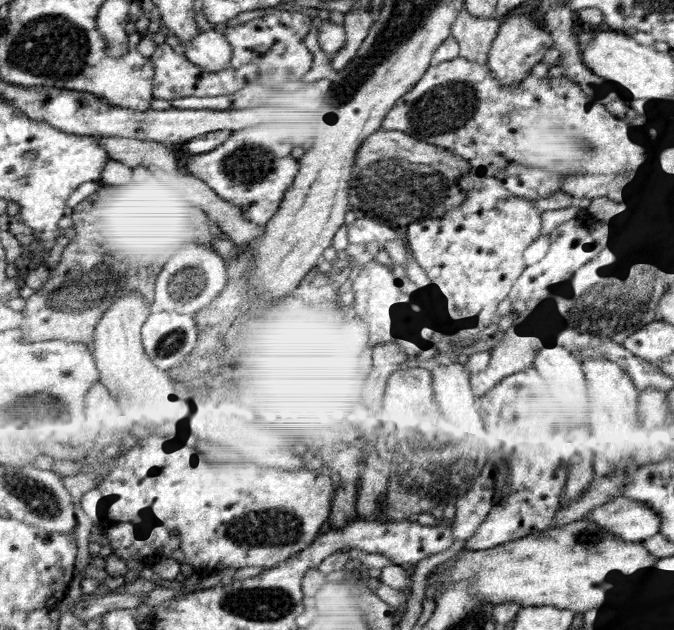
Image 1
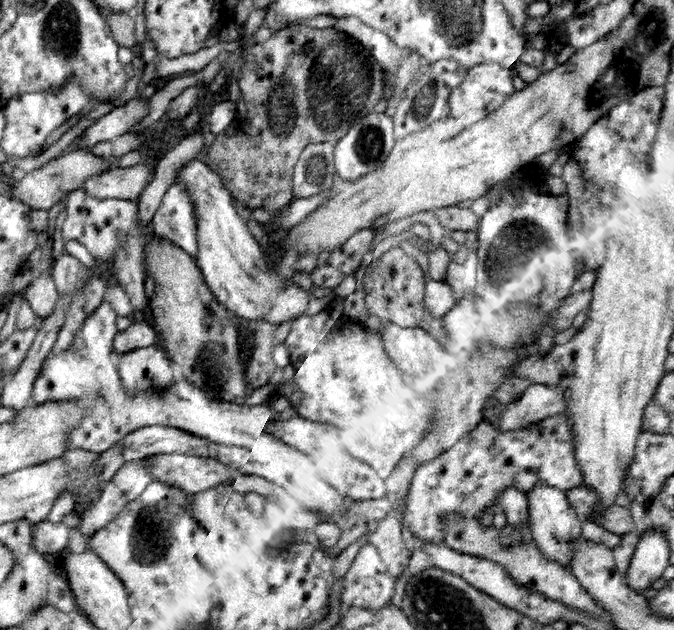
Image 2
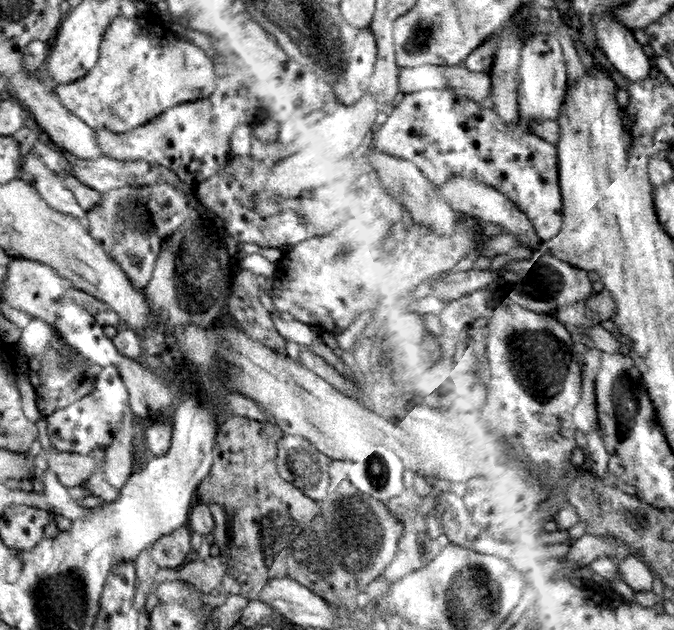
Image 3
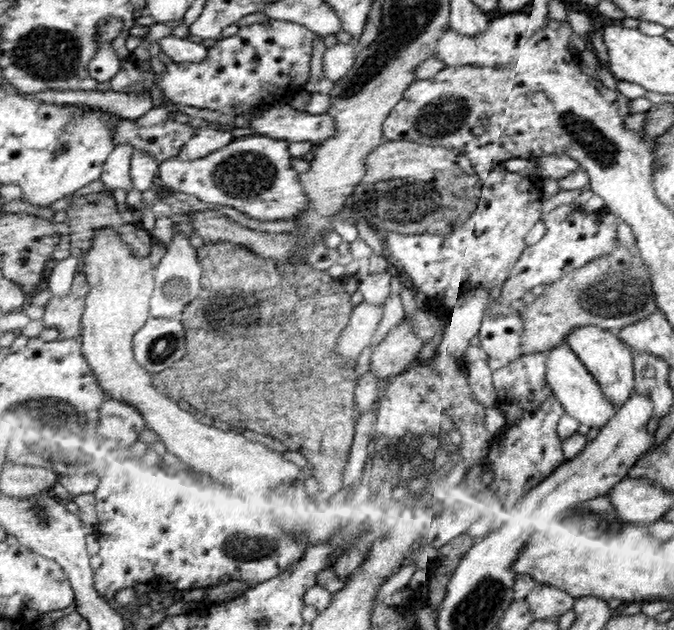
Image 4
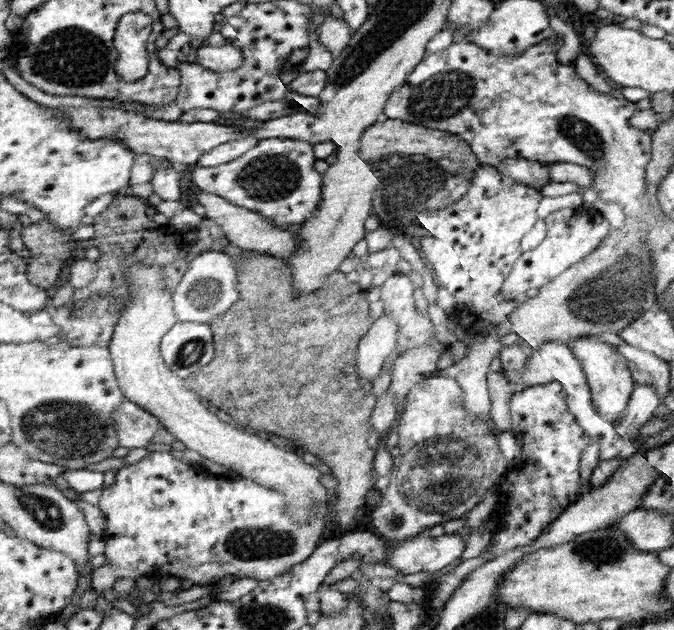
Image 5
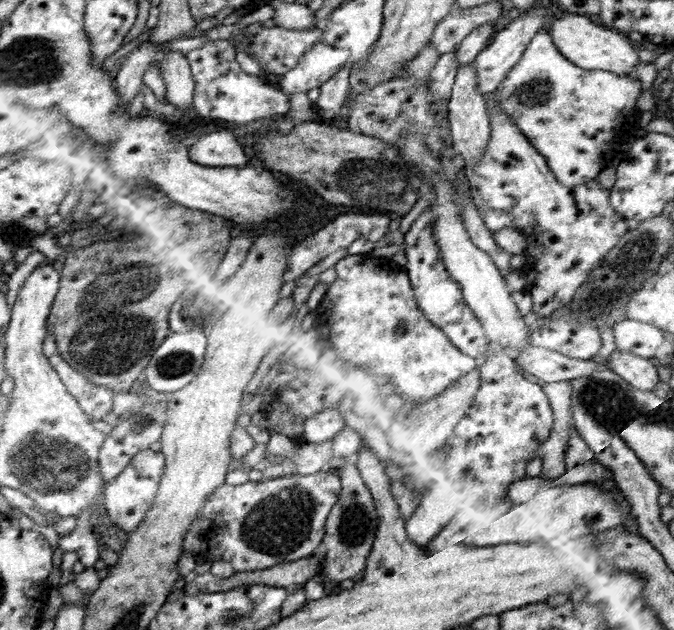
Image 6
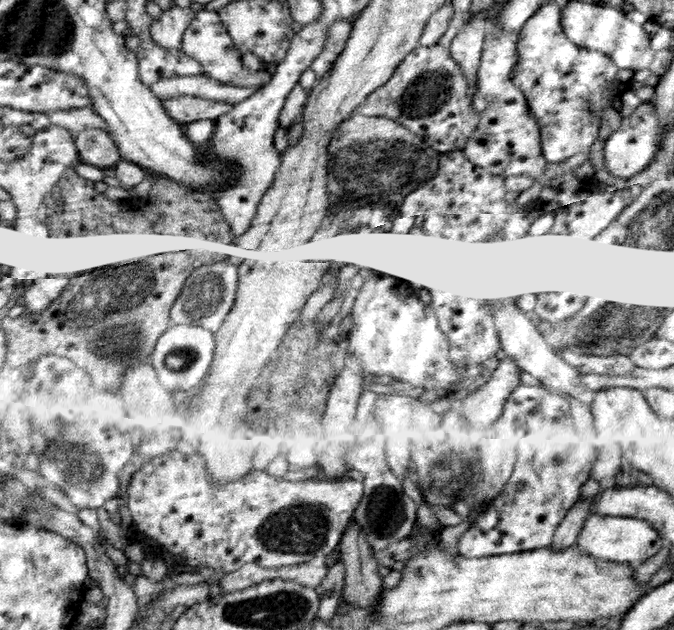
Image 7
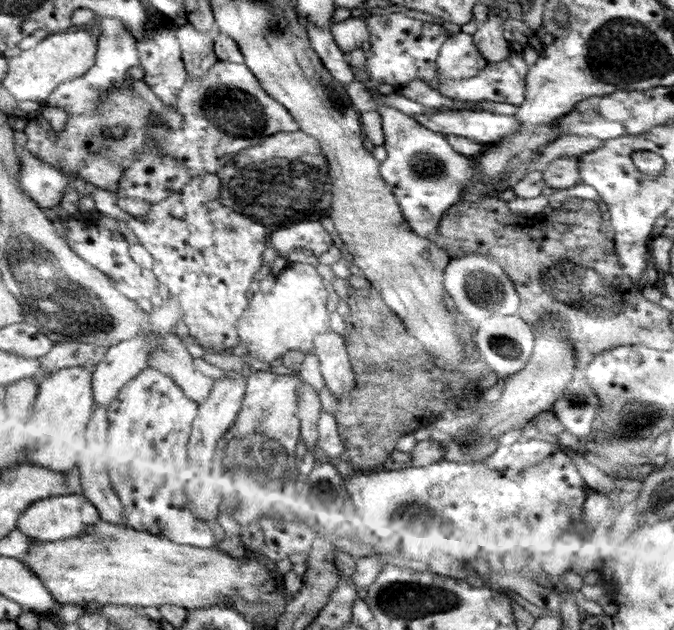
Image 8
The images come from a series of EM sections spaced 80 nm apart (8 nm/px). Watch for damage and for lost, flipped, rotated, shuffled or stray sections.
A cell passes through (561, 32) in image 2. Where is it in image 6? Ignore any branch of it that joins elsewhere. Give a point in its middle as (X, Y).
(67, 629)

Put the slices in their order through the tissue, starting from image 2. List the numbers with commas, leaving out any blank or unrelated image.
2, 6, 3, 7, 8, 1, 5, 4

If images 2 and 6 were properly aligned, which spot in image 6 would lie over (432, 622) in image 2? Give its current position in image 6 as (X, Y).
(620, 395)

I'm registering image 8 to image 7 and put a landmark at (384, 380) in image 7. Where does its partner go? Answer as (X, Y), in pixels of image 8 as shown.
(300, 359)

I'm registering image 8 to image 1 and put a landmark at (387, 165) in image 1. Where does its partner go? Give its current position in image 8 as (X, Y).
(288, 167)

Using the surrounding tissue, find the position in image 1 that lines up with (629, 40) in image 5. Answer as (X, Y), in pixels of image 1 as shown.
(632, 52)

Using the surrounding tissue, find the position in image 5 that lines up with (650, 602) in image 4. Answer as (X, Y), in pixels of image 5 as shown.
(648, 624)

